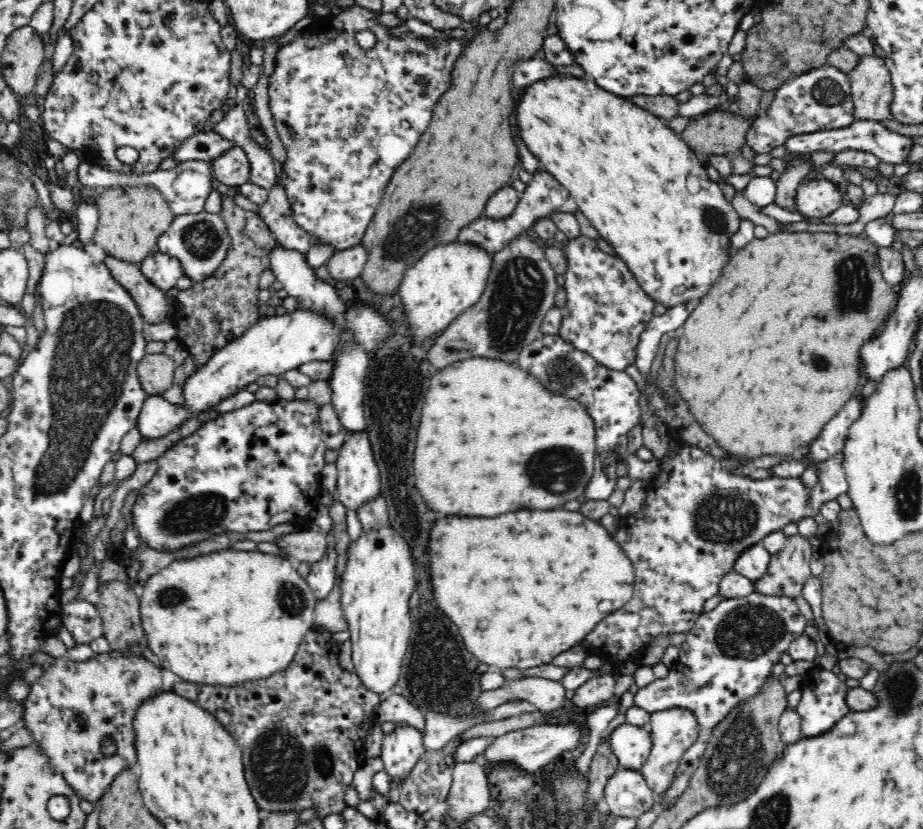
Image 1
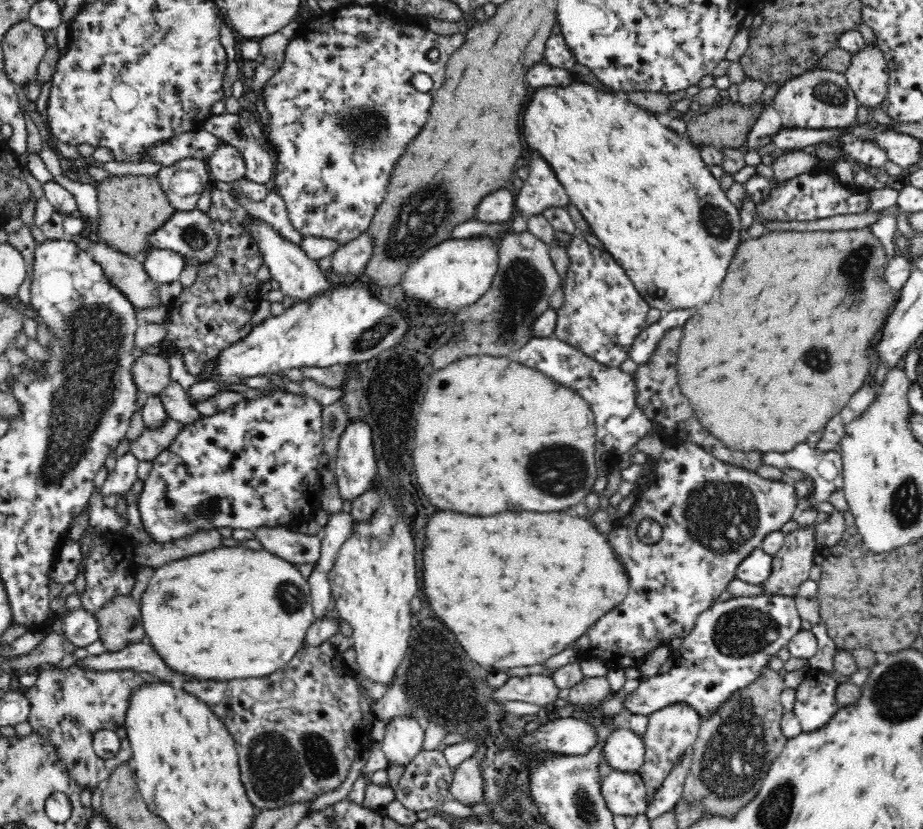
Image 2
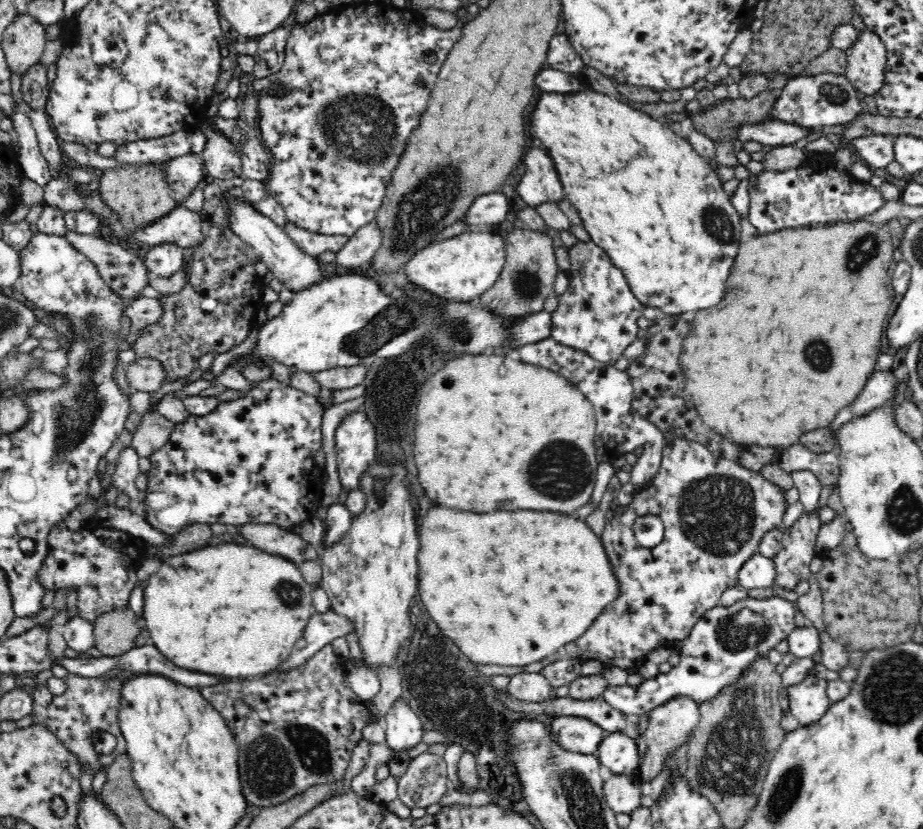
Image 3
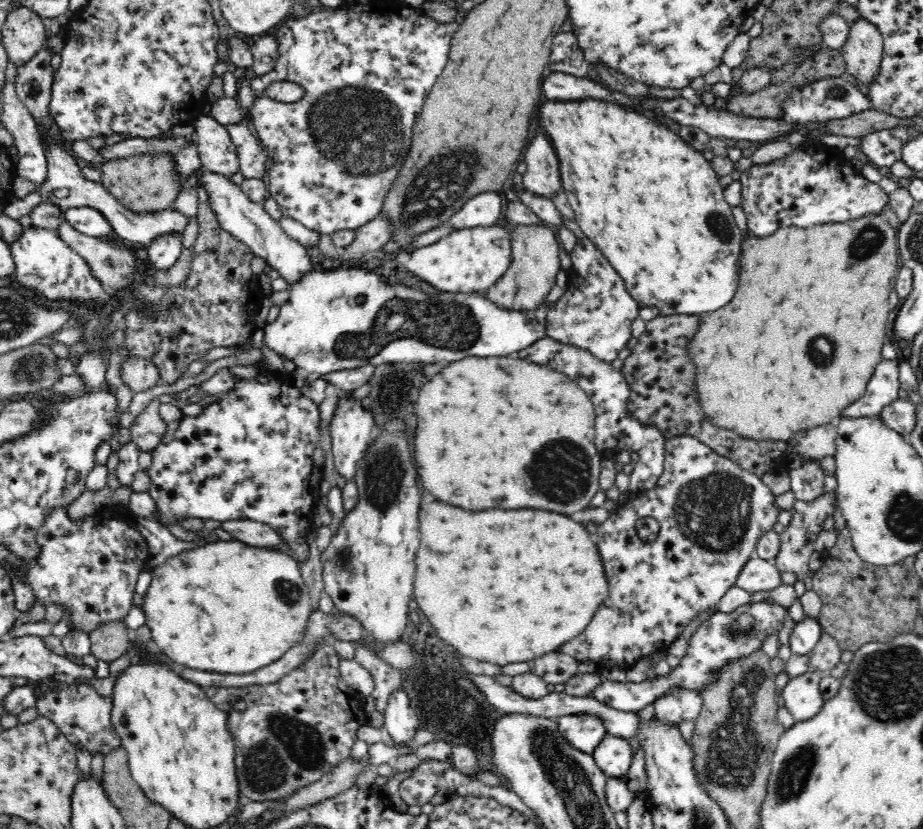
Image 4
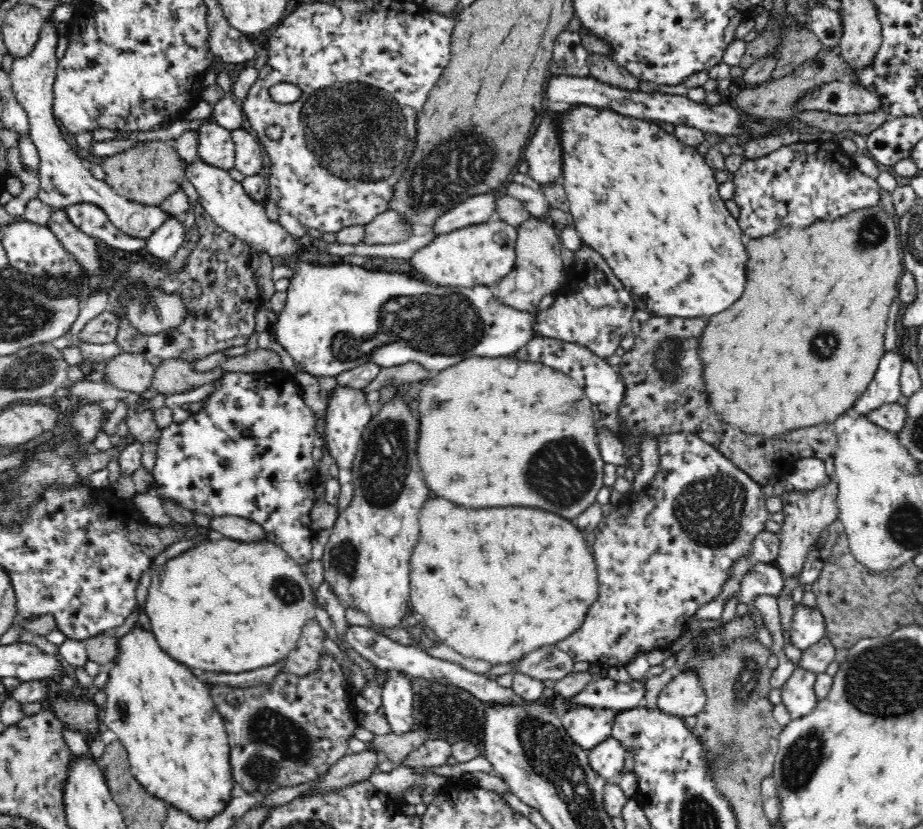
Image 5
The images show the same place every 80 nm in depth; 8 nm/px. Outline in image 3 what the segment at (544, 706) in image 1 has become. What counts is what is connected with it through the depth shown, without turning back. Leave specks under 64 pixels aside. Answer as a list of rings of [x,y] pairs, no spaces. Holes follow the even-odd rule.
[[[521,672],[511,676],[506,689],[508,694],[518,700],[542,702],[542,700],[550,698],[552,685],[540,672]]]

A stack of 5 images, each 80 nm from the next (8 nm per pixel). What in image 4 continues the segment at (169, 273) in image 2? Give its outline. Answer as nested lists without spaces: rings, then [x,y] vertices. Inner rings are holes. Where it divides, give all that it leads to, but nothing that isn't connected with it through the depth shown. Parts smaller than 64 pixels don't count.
[[[166,232],[166,234],[156,236],[152,242],[146,245],[146,258],[157,269],[164,270],[164,268],[170,268],[178,260],[182,248],[182,234]]]

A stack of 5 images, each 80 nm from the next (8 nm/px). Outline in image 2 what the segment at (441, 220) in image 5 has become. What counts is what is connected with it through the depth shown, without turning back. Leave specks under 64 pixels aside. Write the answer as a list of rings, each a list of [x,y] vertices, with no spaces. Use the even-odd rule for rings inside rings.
[[[498,190],[488,194],[476,210],[476,220],[483,223],[505,223],[511,221],[516,213],[514,195],[508,190]]]

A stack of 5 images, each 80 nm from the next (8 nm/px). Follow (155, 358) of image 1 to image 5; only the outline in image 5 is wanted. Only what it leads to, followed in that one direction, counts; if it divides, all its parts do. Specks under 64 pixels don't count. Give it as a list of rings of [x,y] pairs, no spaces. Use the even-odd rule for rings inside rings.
[[[122,352],[105,362],[103,378],[120,390],[141,394],[150,388],[154,365],[144,356]]]

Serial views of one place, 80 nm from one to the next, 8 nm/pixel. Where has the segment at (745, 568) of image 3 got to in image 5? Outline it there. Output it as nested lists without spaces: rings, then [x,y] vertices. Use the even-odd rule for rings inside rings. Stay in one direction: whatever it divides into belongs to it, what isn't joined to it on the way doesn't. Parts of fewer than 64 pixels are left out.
[[[757,561],[753,569],[741,580],[741,589],[735,596],[737,604],[751,604],[754,596],[780,596],[785,583],[781,570],[774,565]]]

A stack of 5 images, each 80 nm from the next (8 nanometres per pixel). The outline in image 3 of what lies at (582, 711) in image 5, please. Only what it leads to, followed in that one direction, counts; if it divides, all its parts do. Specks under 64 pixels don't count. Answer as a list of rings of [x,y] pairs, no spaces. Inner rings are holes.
[[[554,716],[550,725],[553,738],[561,743],[562,748],[572,752],[594,755],[604,738],[601,726],[580,716]]]

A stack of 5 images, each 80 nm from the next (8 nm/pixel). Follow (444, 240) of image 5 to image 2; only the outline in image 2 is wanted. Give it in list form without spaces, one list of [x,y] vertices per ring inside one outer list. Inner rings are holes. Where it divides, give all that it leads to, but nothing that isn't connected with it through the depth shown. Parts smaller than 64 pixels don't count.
[[[470,236],[470,238],[458,238],[446,240],[430,250],[426,250],[414,264],[408,266],[400,284],[408,296],[416,296],[416,300],[422,300],[429,307],[435,308],[436,312],[450,311],[456,313],[462,308],[468,308],[482,298],[492,286],[494,276],[498,272],[499,265],[499,242],[485,236]]]

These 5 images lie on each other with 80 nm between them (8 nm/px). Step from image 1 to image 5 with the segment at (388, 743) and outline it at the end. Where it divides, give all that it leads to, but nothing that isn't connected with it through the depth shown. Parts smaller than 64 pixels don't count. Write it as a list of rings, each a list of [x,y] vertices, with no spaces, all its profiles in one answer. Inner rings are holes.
[[[387,671],[387,679],[381,688],[381,701],[385,708],[385,717],[389,722],[390,728],[396,734],[406,734],[413,730],[413,690],[411,678],[402,671]]]

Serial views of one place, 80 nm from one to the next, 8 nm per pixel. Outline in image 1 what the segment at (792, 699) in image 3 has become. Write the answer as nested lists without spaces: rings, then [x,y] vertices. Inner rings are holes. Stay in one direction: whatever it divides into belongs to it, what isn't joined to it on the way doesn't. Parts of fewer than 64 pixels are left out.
[[[812,668],[801,685],[801,698],[797,705],[801,731],[805,736],[818,736],[830,730],[850,707],[844,701],[848,686],[832,671]]]

